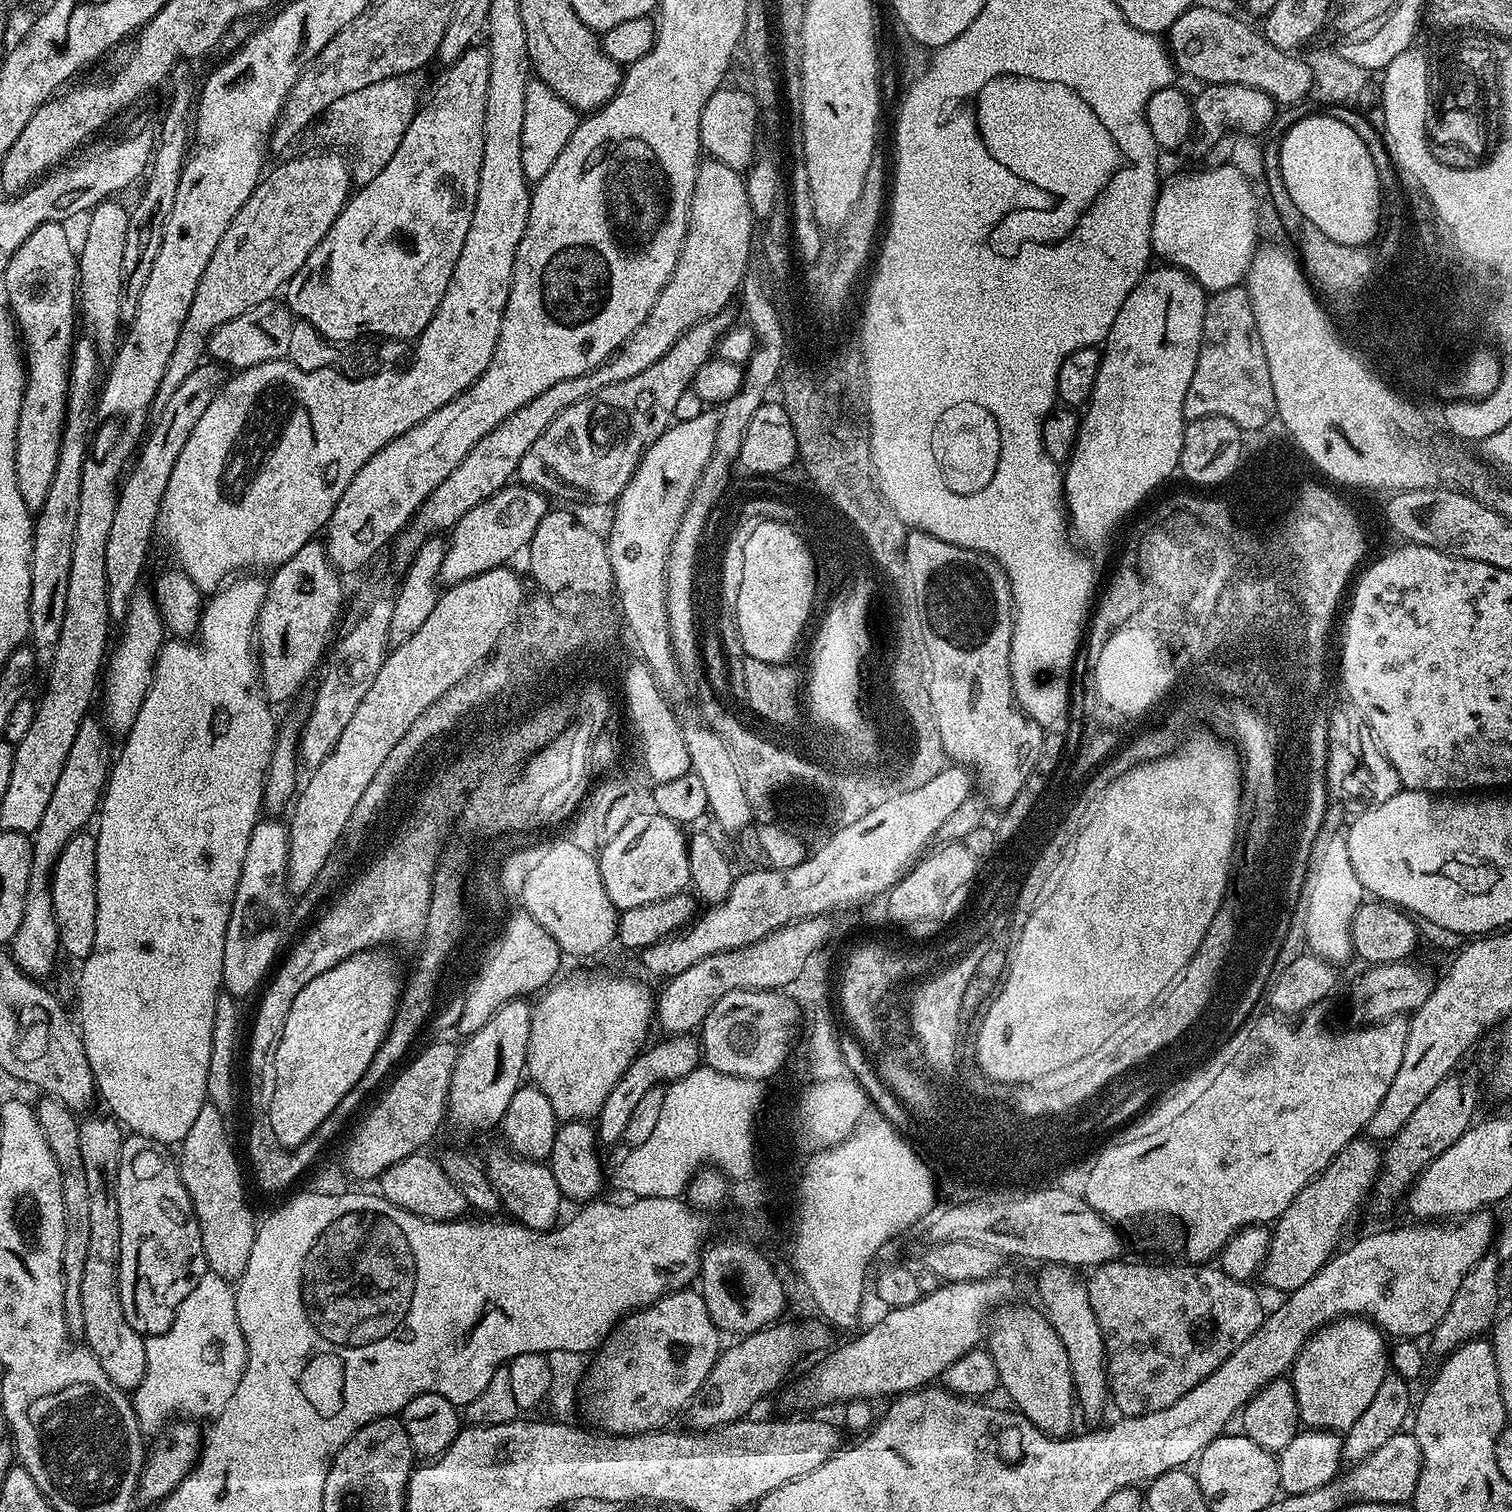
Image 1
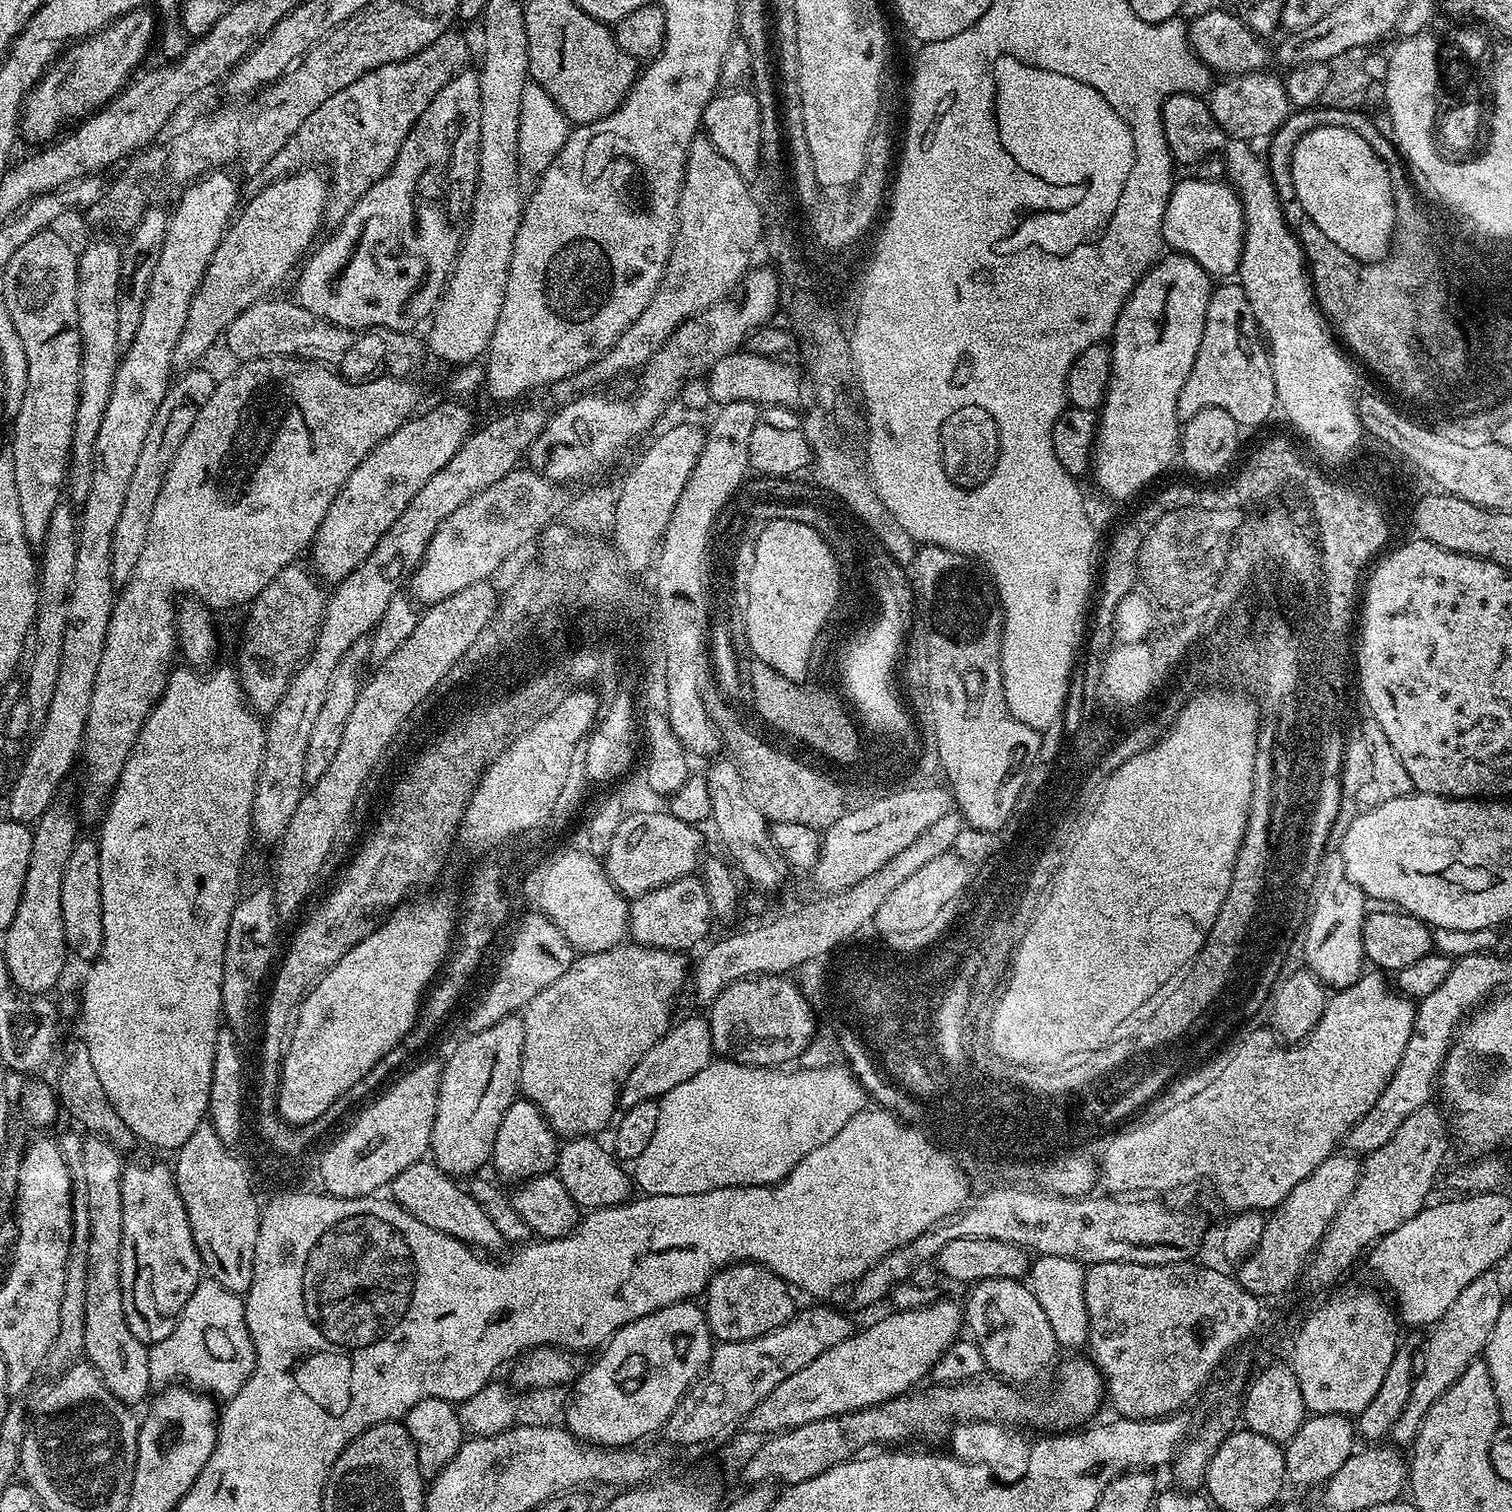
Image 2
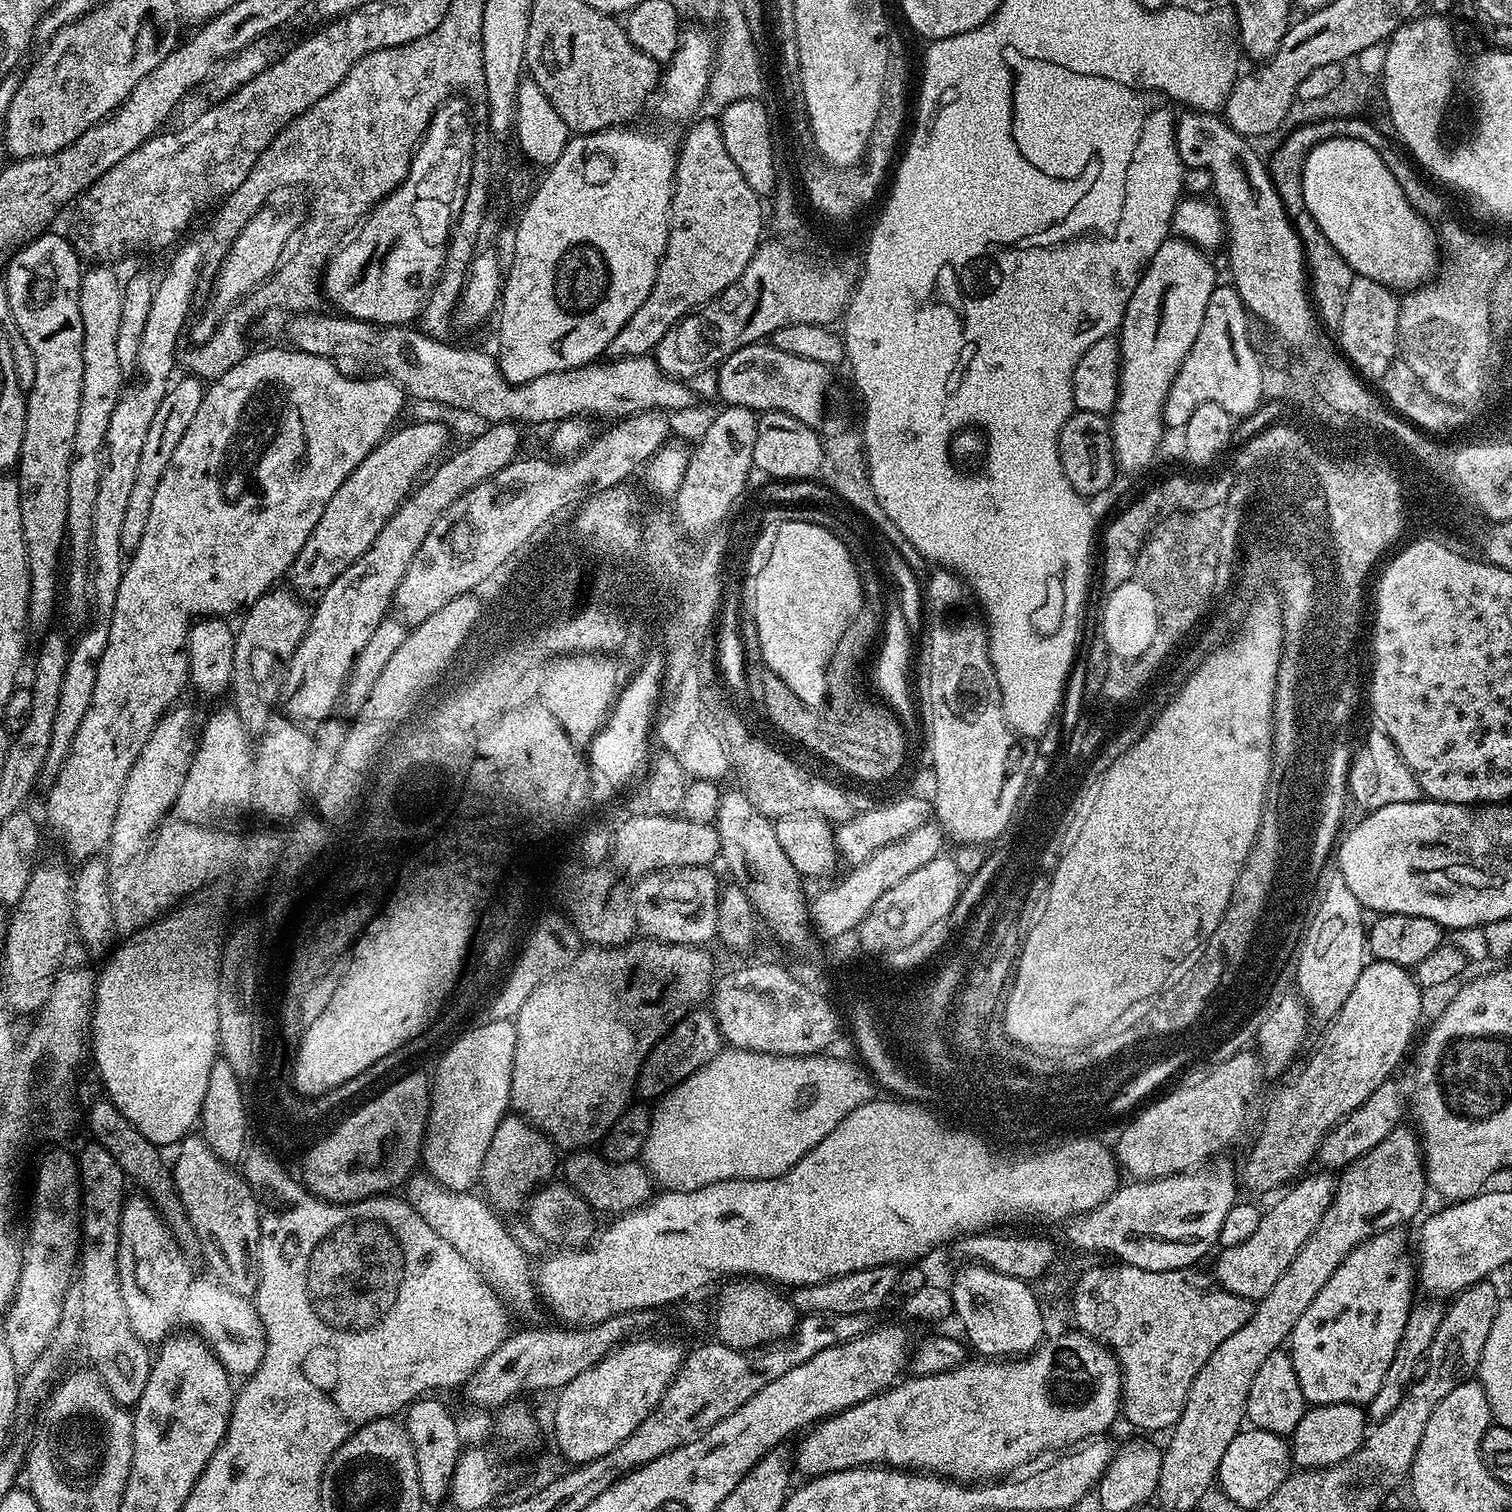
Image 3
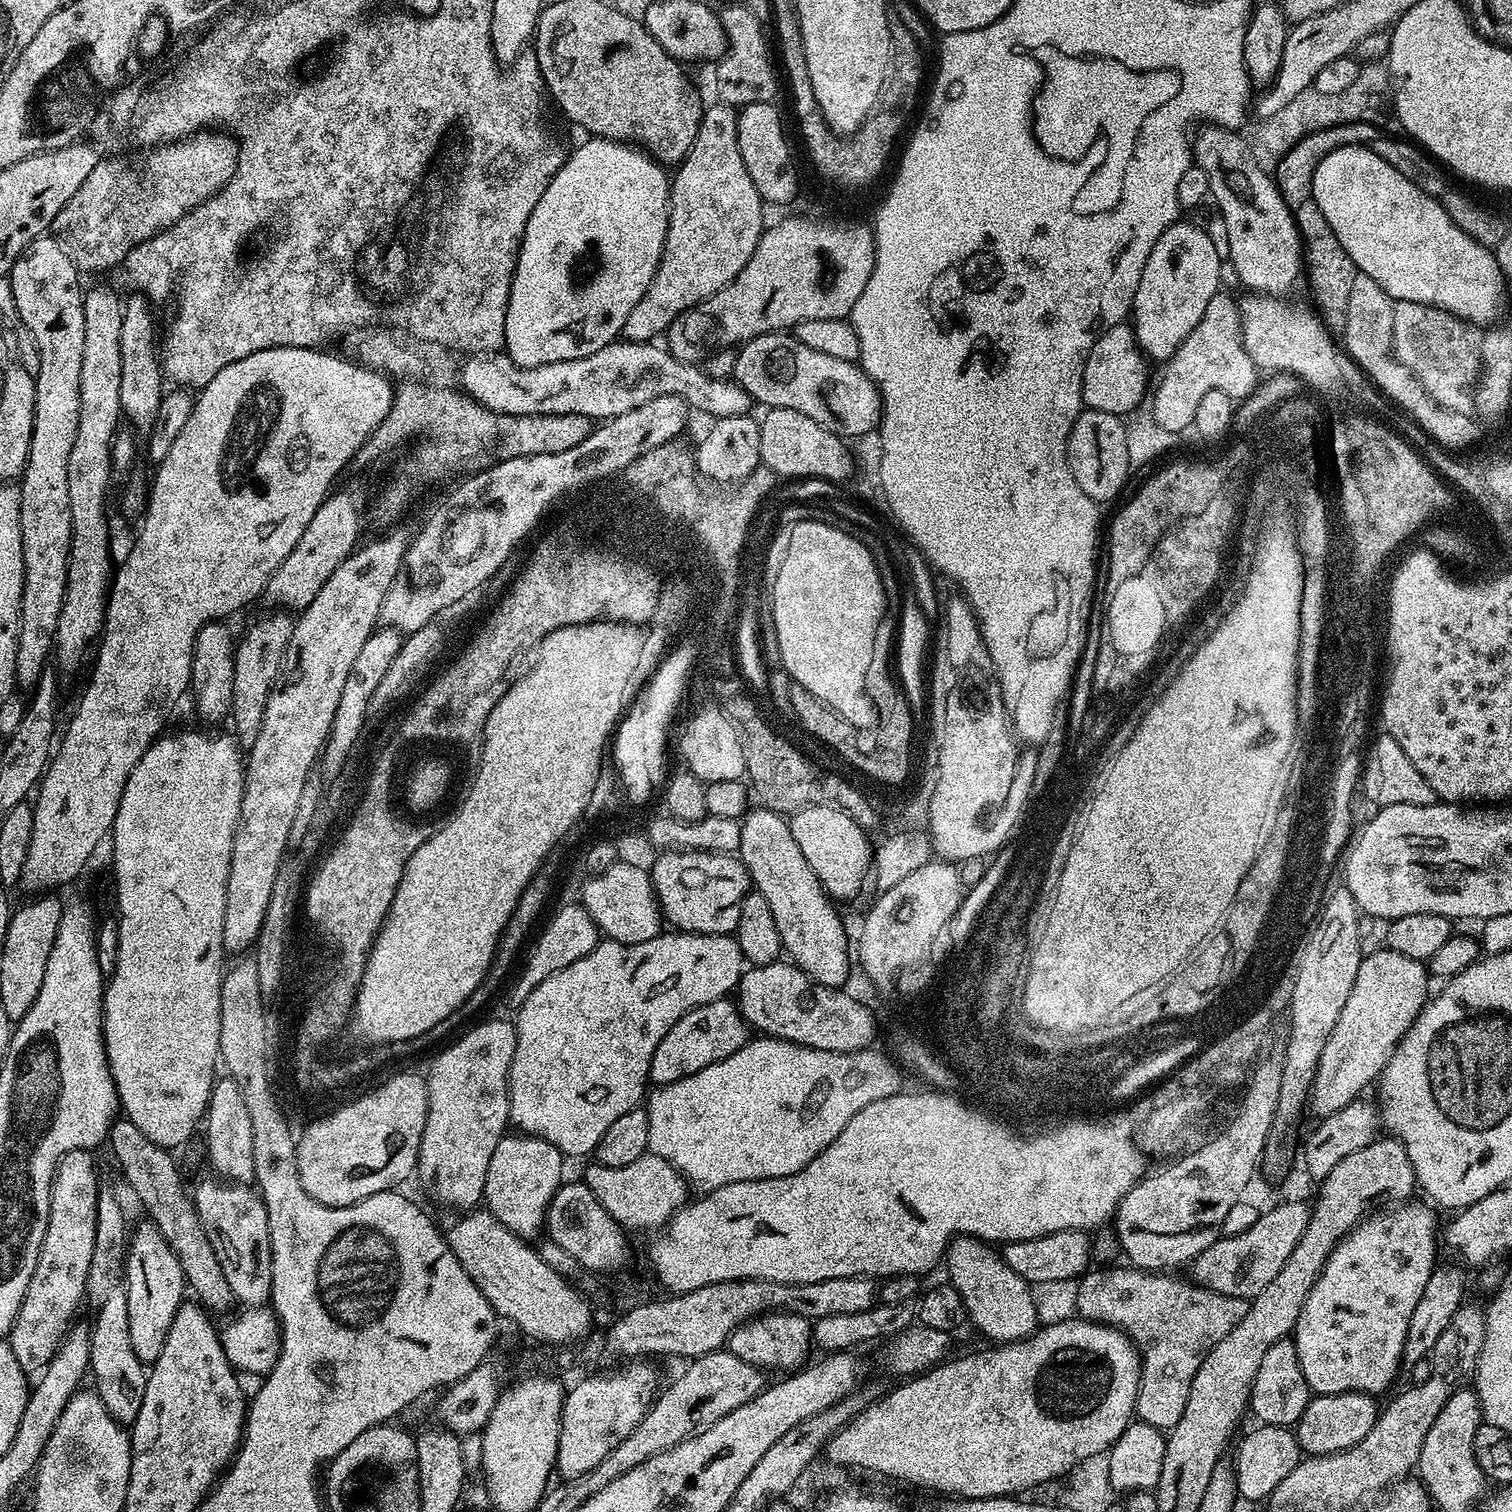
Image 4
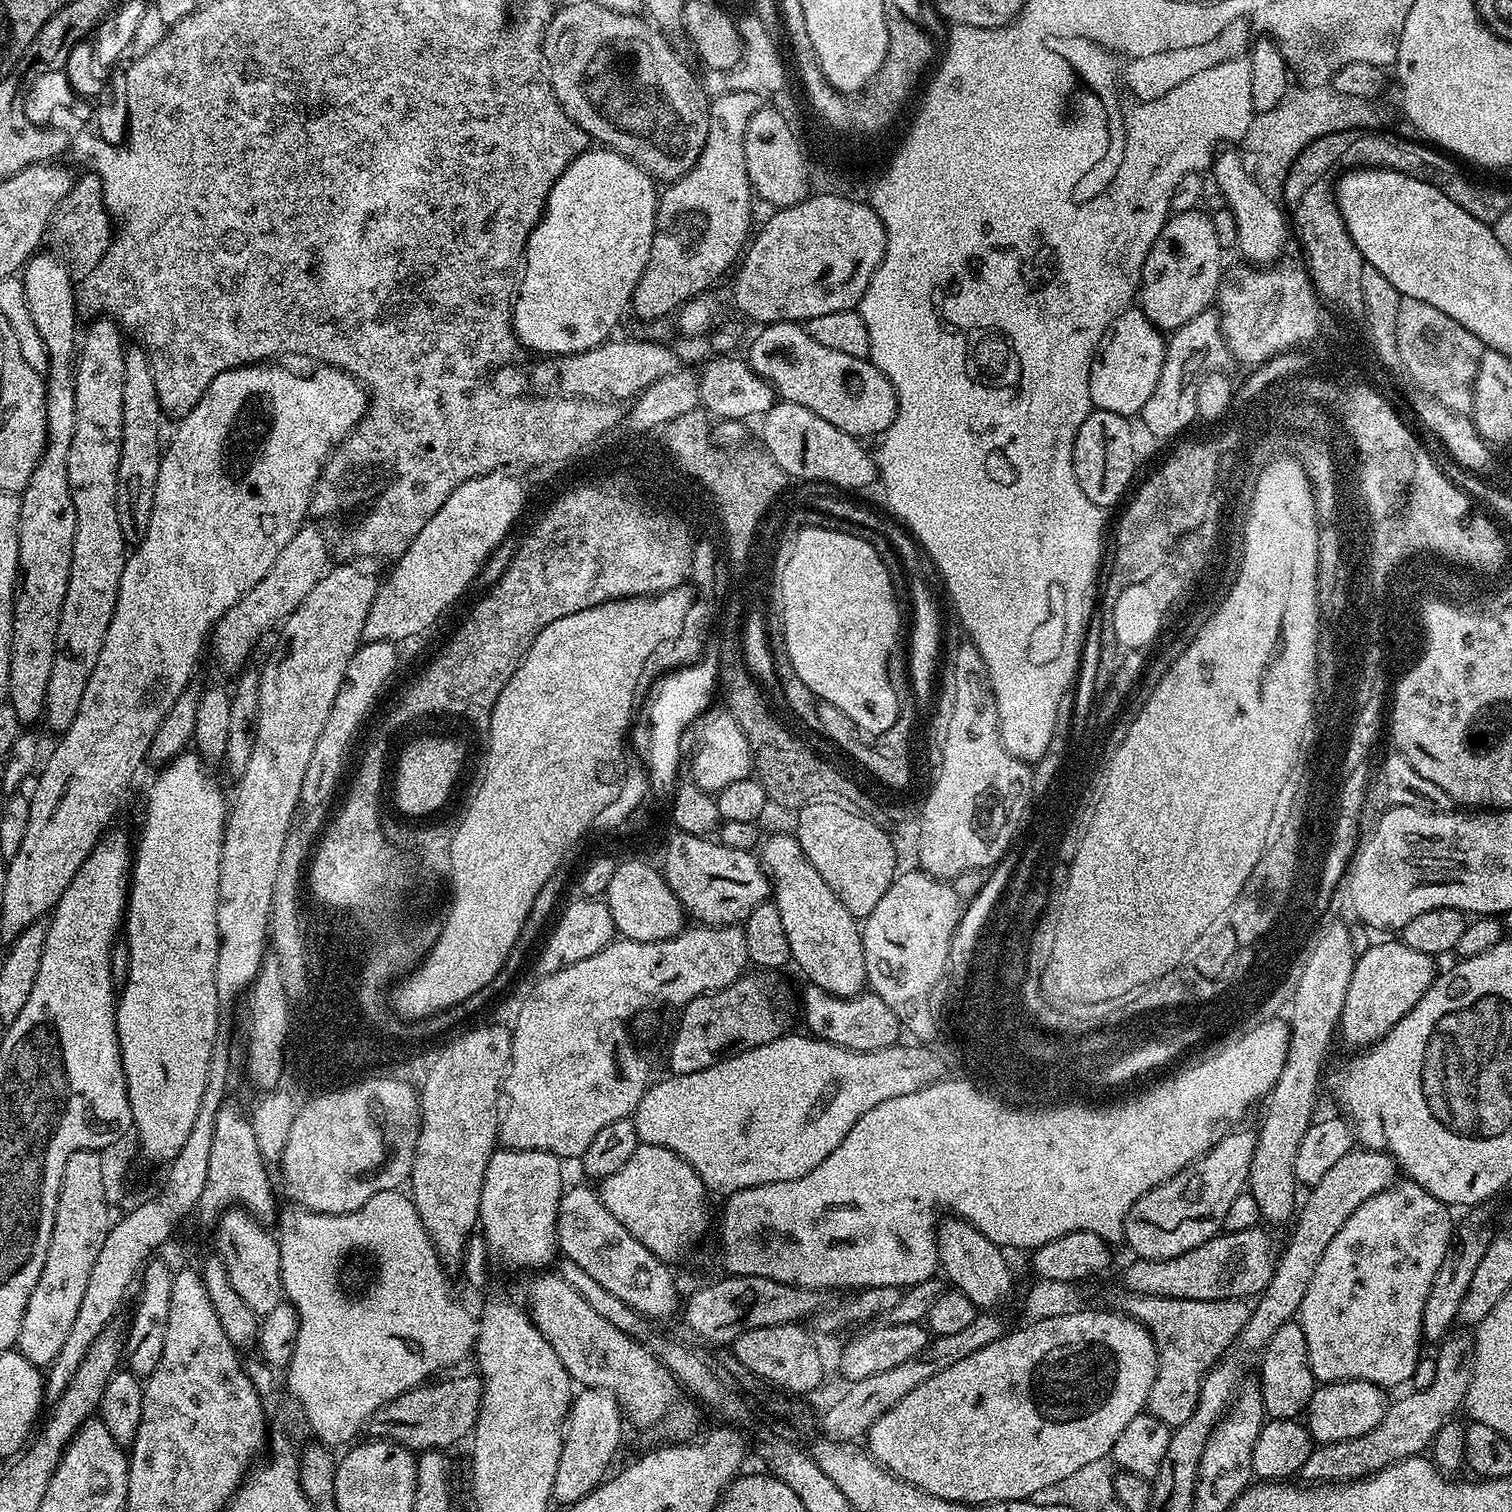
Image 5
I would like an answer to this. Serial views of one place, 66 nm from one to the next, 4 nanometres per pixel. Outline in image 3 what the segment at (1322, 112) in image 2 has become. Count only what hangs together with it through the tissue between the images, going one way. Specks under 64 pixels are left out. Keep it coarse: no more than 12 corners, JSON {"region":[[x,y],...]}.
{"region":[[1364,116],[1291,129],[1269,155],[1288,215],[1304,212],[1302,172],[1318,142],[1348,137],[1381,152],[1389,135]]}

